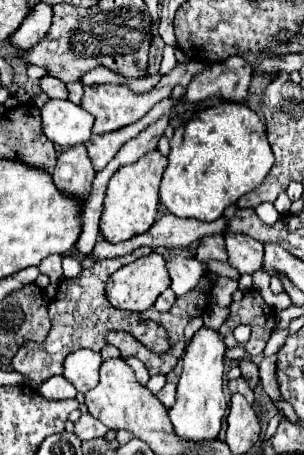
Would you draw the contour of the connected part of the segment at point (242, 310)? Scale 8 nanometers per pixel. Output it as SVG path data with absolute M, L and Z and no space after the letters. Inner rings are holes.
M248 290L240 302L232 302L232 312L228 320L220 326L220 332L224 332L228 348L238 346L234 340L234 328L240 324L250 324L252 326L252 338L242 344L250 356L260 356L274 326L276 326L276 314L274 310L256 294L256 290Z

